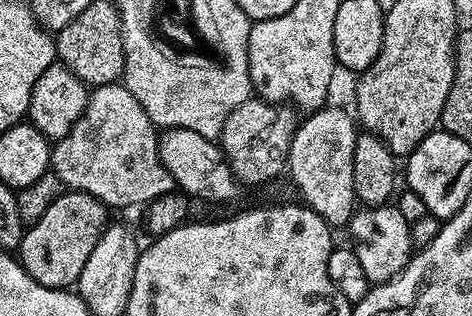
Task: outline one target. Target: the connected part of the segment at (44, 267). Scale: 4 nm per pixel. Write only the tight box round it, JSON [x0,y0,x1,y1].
[17,191,109,289]

